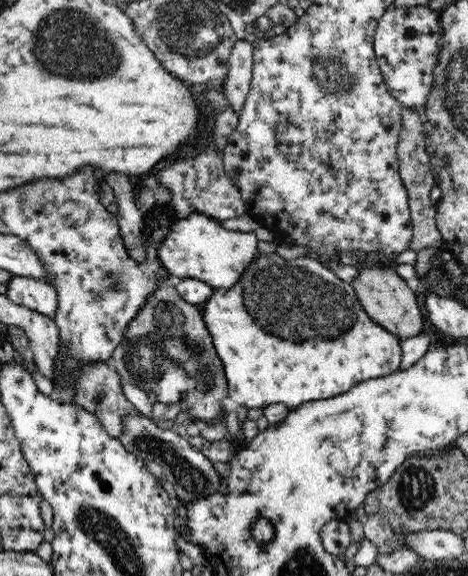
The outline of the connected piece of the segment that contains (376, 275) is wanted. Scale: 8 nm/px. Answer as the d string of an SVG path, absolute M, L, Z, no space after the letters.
M388 266L362 268L350 283L365 312L389 332L404 340L419 335L423 330L425 318L417 303L417 296L394 269Z

